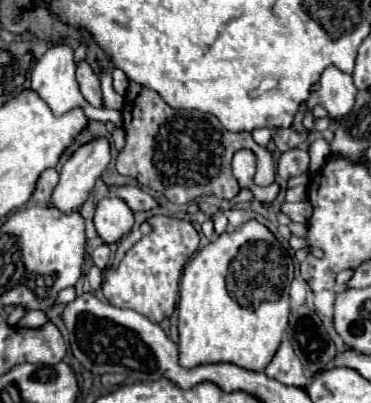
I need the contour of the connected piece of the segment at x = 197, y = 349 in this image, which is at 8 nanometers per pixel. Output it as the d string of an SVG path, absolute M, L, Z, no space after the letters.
M256 220L246 222L240 230L224 232L206 248L202 248L194 260L184 268L178 302L178 350L180 364L184 368L196 368L198 364L238 364L240 368L262 372L274 358L280 346L282 332L288 326L290 296L288 286L292 274L292 260L288 250L274 238L274 234Z

